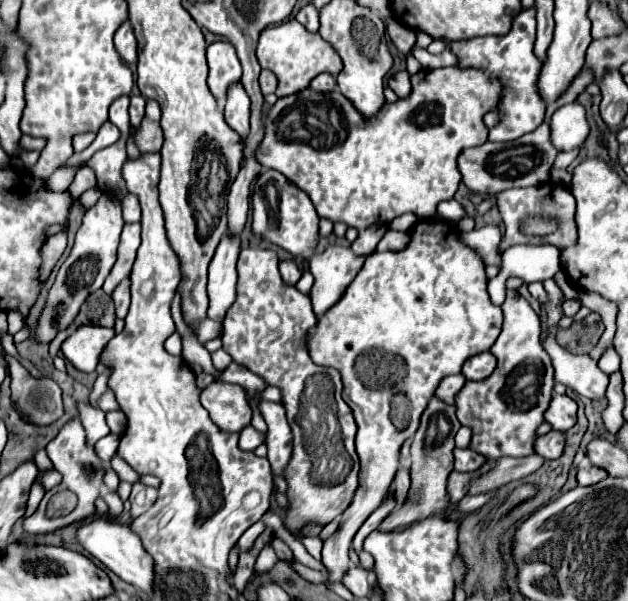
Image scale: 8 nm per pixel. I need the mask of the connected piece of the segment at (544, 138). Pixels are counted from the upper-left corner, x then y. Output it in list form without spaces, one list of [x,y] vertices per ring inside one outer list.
[[[582,69],[562,96],[555,102],[547,104],[544,122],[534,132],[528,132],[522,138],[504,142],[504,144],[486,142],[478,148],[462,150],[462,154],[458,156],[458,170],[462,174],[464,186],[476,194],[496,194],[496,192],[502,192],[508,188],[538,186],[538,184],[548,182],[550,180],[548,172],[558,156],[558,150],[554,150],[554,144],[550,141],[550,117],[560,106],[576,100],[578,95],[593,83],[593,80],[592,71]]]

